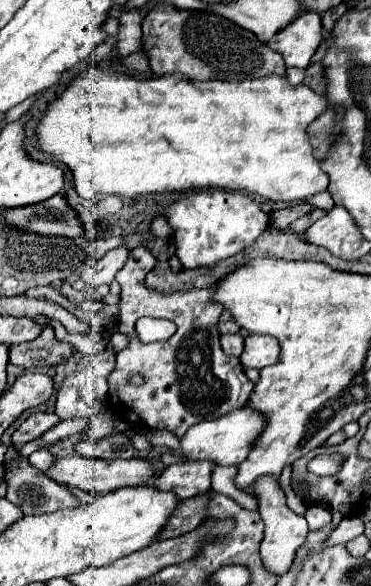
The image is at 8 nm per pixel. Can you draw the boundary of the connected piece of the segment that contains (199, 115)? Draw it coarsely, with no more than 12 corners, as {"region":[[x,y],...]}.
{"region":[[90,69],[42,151],[76,191],[326,191],[286,77]]}

